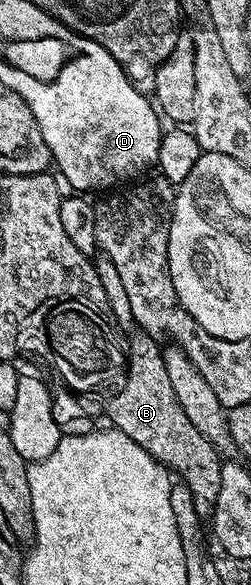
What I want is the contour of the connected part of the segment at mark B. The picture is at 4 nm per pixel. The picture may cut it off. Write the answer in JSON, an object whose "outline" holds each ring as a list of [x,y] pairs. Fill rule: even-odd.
{"outline":[[[136,329],[131,332],[126,346],[128,376],[119,391],[109,398],[112,400],[106,405],[106,412],[114,419],[115,430],[126,433],[128,439],[142,445],[146,453],[179,476],[190,489],[197,513],[201,517],[207,516],[218,501],[218,489],[222,485],[221,452],[206,437],[202,437],[198,429],[194,429],[194,421],[190,421],[182,405],[178,405],[178,397],[174,397],[170,377],[166,374],[161,340]]]}

